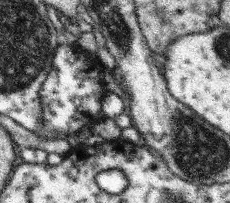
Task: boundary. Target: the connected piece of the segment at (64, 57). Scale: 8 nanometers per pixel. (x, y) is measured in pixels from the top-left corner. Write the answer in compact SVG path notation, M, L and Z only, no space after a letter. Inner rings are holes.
M58 44L51 59L51 68L39 91L41 105L40 126L34 133L40 139L57 139L58 133L78 133L82 127L92 126L101 118L101 101L106 93L98 81L98 73L105 71L94 58L78 45Z

